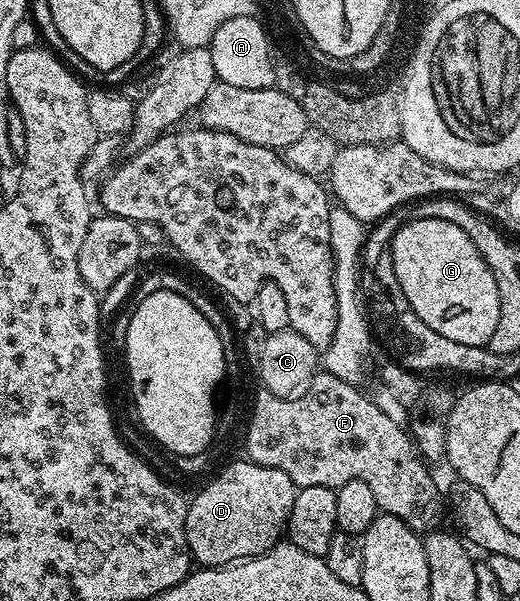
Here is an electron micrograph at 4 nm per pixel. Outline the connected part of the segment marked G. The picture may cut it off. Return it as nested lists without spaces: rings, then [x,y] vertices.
[[[441,219],[410,220],[400,226],[390,238],[389,252],[393,259],[393,271],[397,275],[398,292],[403,293],[406,308],[411,309],[421,323],[425,323],[437,335],[453,339],[453,343],[465,343],[472,347],[486,346],[487,340],[497,328],[497,315],[501,315],[501,299],[497,295],[497,279],[477,251],[470,233],[461,231],[451,221]]]

